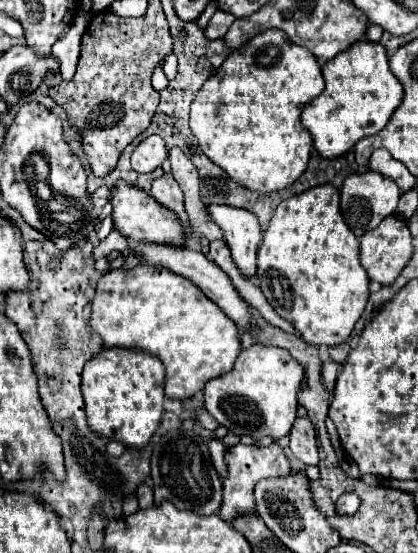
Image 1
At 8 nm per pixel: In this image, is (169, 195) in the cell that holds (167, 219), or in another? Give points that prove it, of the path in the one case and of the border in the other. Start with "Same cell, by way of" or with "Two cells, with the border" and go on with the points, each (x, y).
Two cells, with the border (150, 193), (150, 196), (155, 198), (162, 206), (166, 206), (167, 209), (173, 210), (178, 215), (178, 218), (185, 226), (187, 239)

